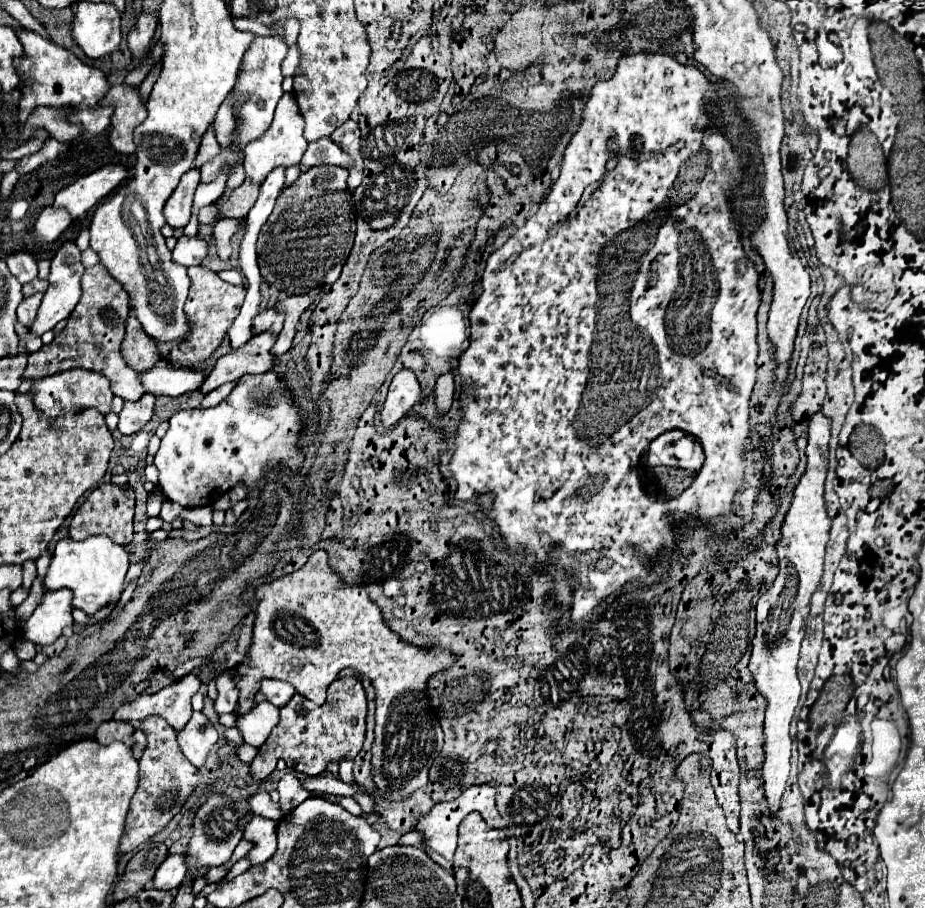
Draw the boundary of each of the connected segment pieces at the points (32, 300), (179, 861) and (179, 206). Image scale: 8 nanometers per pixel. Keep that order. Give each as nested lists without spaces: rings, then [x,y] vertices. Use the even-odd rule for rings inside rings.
[[[34,293],[34,295],[22,299],[20,309],[18,309],[18,321],[20,321],[22,325],[28,327],[28,325],[36,319],[36,313],[38,313],[40,301],[42,301],[42,293]]]
[[[170,855],[166,857],[166,861],[158,867],[152,885],[160,891],[170,891],[176,889],[182,879],[186,875],[186,865],[184,865],[184,857],[182,855]]]
[[[190,169],[188,173],[182,175],[180,185],[176,187],[176,191],[172,193],[172,197],[166,201],[164,207],[164,217],[168,221],[170,227],[174,229],[184,229],[190,221],[192,215],[192,199],[194,199],[194,191],[200,183],[200,171],[198,169]]]

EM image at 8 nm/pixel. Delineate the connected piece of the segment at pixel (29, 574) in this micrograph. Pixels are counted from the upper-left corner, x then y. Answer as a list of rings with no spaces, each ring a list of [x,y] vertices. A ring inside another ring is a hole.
[[[28,559],[24,565],[22,565],[22,569],[24,569],[24,581],[22,581],[22,587],[30,587],[32,585],[32,581],[36,579],[36,561],[34,559]]]

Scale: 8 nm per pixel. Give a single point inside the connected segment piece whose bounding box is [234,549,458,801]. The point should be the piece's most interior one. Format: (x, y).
(310, 624)

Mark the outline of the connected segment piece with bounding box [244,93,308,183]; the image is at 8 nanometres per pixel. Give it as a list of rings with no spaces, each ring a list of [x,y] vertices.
[[[284,93],[284,97],[280,99],[278,107],[276,107],[276,113],[274,113],[274,121],[272,125],[268,127],[266,133],[262,133],[256,141],[250,141],[244,149],[246,153],[246,159],[244,159],[244,169],[246,169],[246,177],[252,181],[252,183],[262,183],[264,177],[276,169],[276,167],[290,167],[290,165],[296,165],[306,147],[308,147],[308,141],[304,139],[302,135],[302,129],[304,129],[304,119],[300,117],[300,111],[298,111],[298,105],[294,101],[294,97],[290,93]]]

